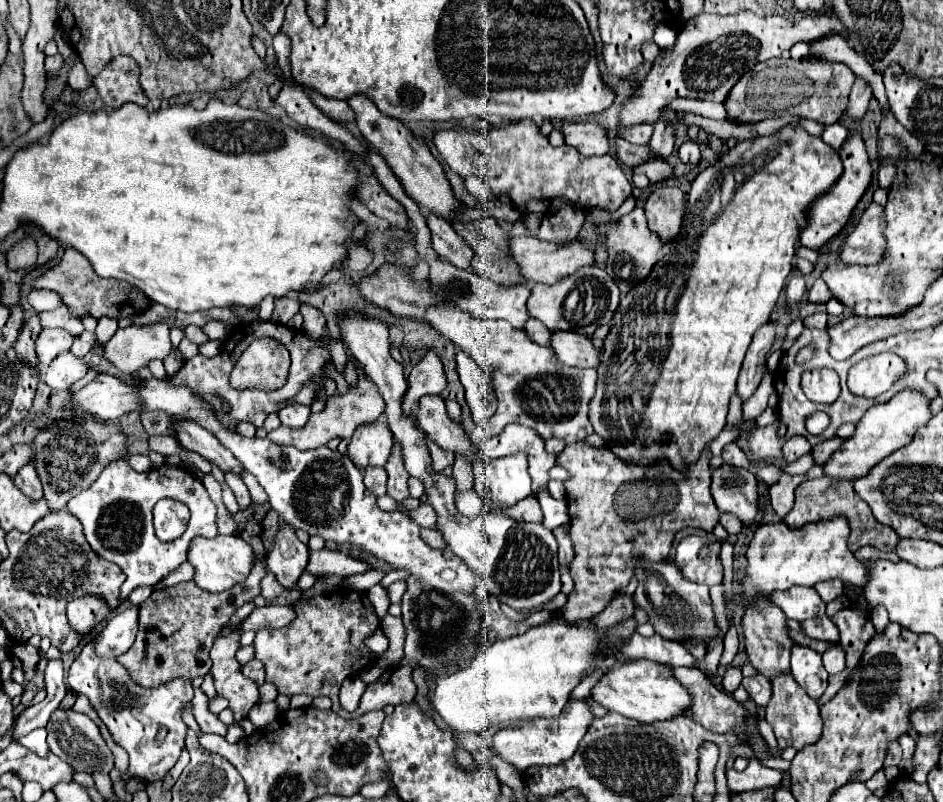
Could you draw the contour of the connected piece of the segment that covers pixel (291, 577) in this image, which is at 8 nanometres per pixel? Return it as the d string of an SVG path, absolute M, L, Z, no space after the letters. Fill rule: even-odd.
M280 524L266 564L284 590L296 590L296 582L308 564L308 546L298 540L294 528Z

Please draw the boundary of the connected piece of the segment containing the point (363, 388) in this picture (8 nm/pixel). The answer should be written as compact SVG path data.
M360 378L356 388L350 388L350 392L344 394L344 396L330 398L326 402L326 408L320 414L312 414L304 428L280 426L280 428L269 432L267 438L280 446L294 446L294 448L300 448L300 450L310 450L310 448L318 448L318 446L328 444L328 440L336 438L336 436L340 436L344 440L350 440L350 436L354 434L354 430L360 424L378 420L382 416L382 412L384 412L384 400L378 394L376 384L372 384L372 380L368 380L368 378Z

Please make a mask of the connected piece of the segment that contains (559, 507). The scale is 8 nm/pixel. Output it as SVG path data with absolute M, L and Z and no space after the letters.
M546 490L546 492L542 492L542 496L540 496L538 502L540 502L542 512L544 512L544 522L542 524L546 528L554 530L554 528L558 528L558 526L562 526L562 524L568 522L568 508L566 508L564 500L554 500L550 496L550 492Z

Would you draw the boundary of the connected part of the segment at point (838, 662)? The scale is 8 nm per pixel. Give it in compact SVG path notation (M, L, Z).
M840 644L830 646L822 654L822 658L824 658L824 668L826 668L828 674L838 674L838 672L842 672L846 668L846 664L844 664L844 652L842 652Z

